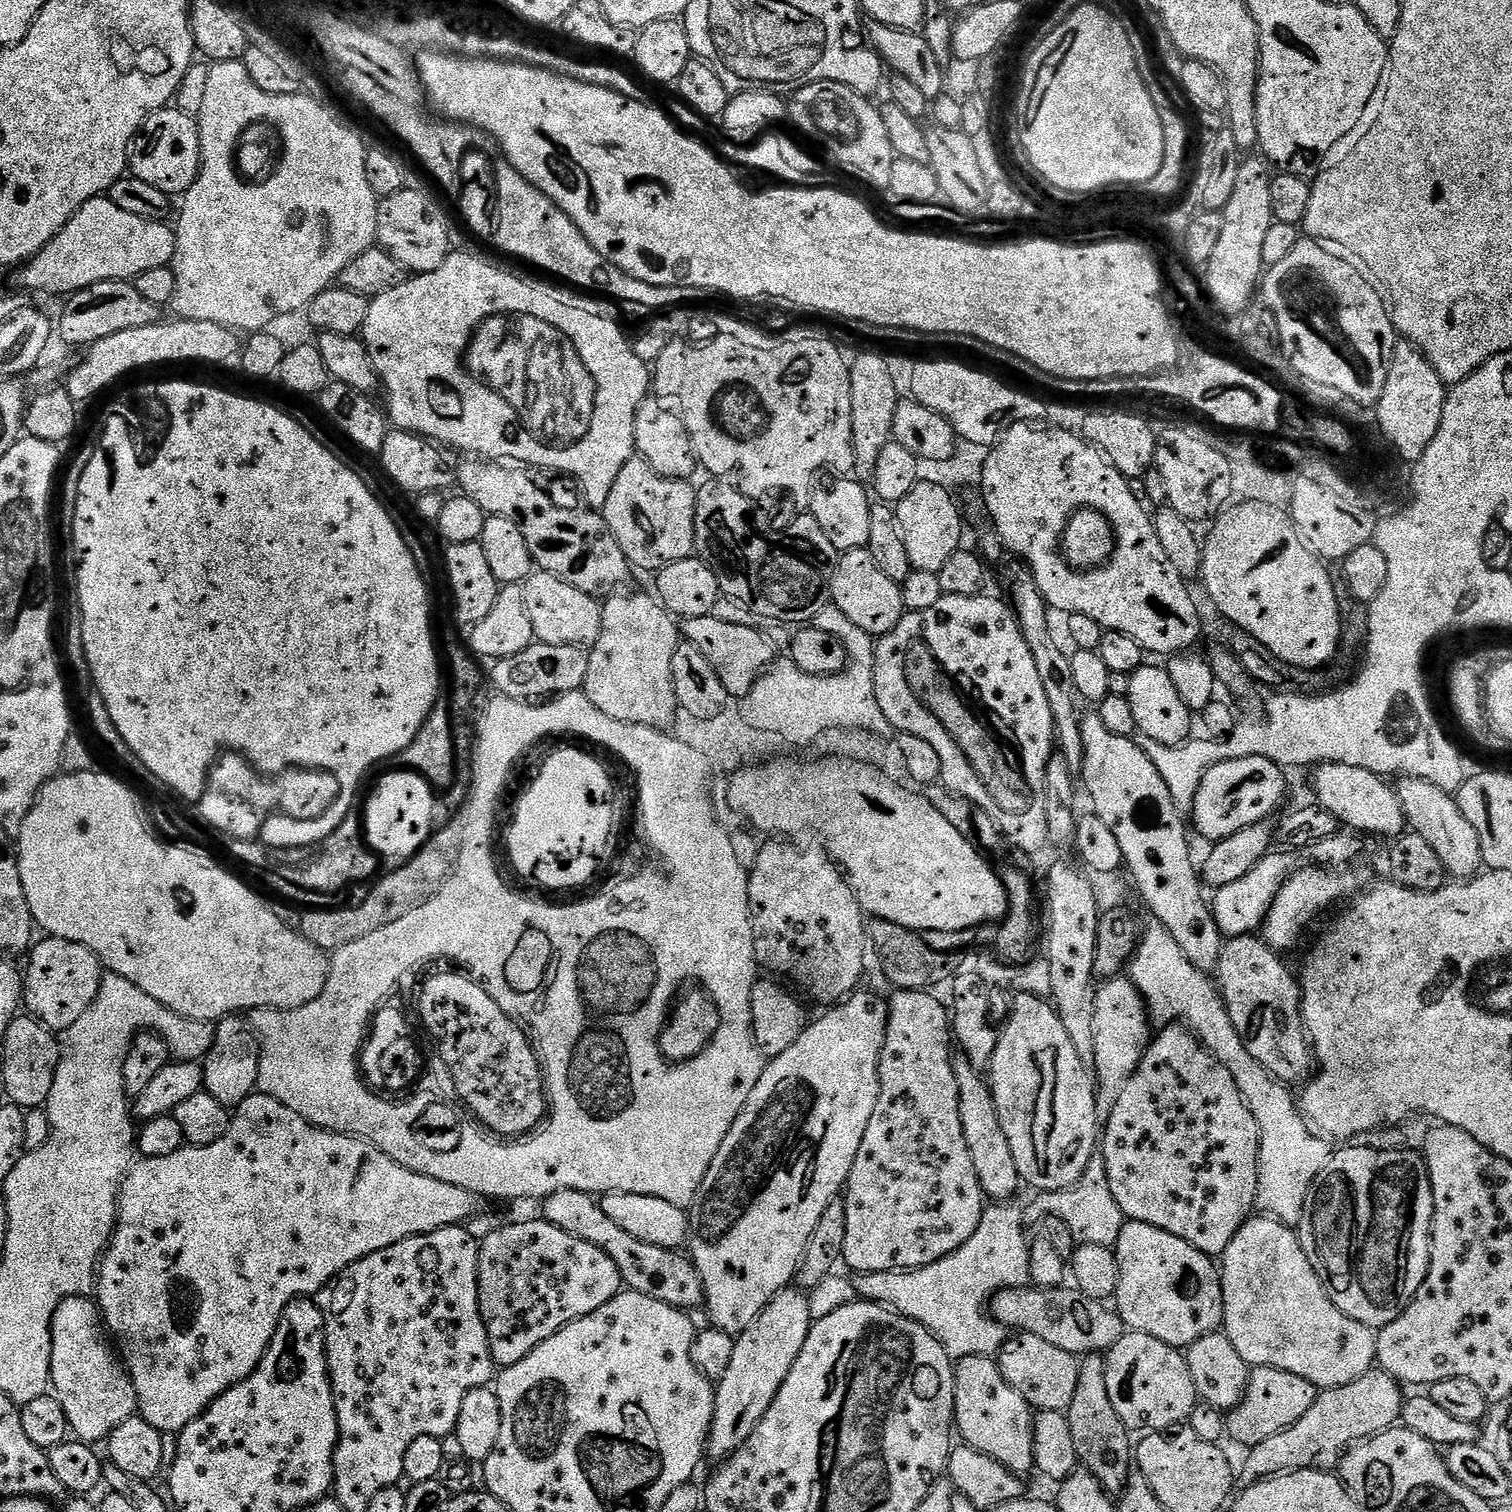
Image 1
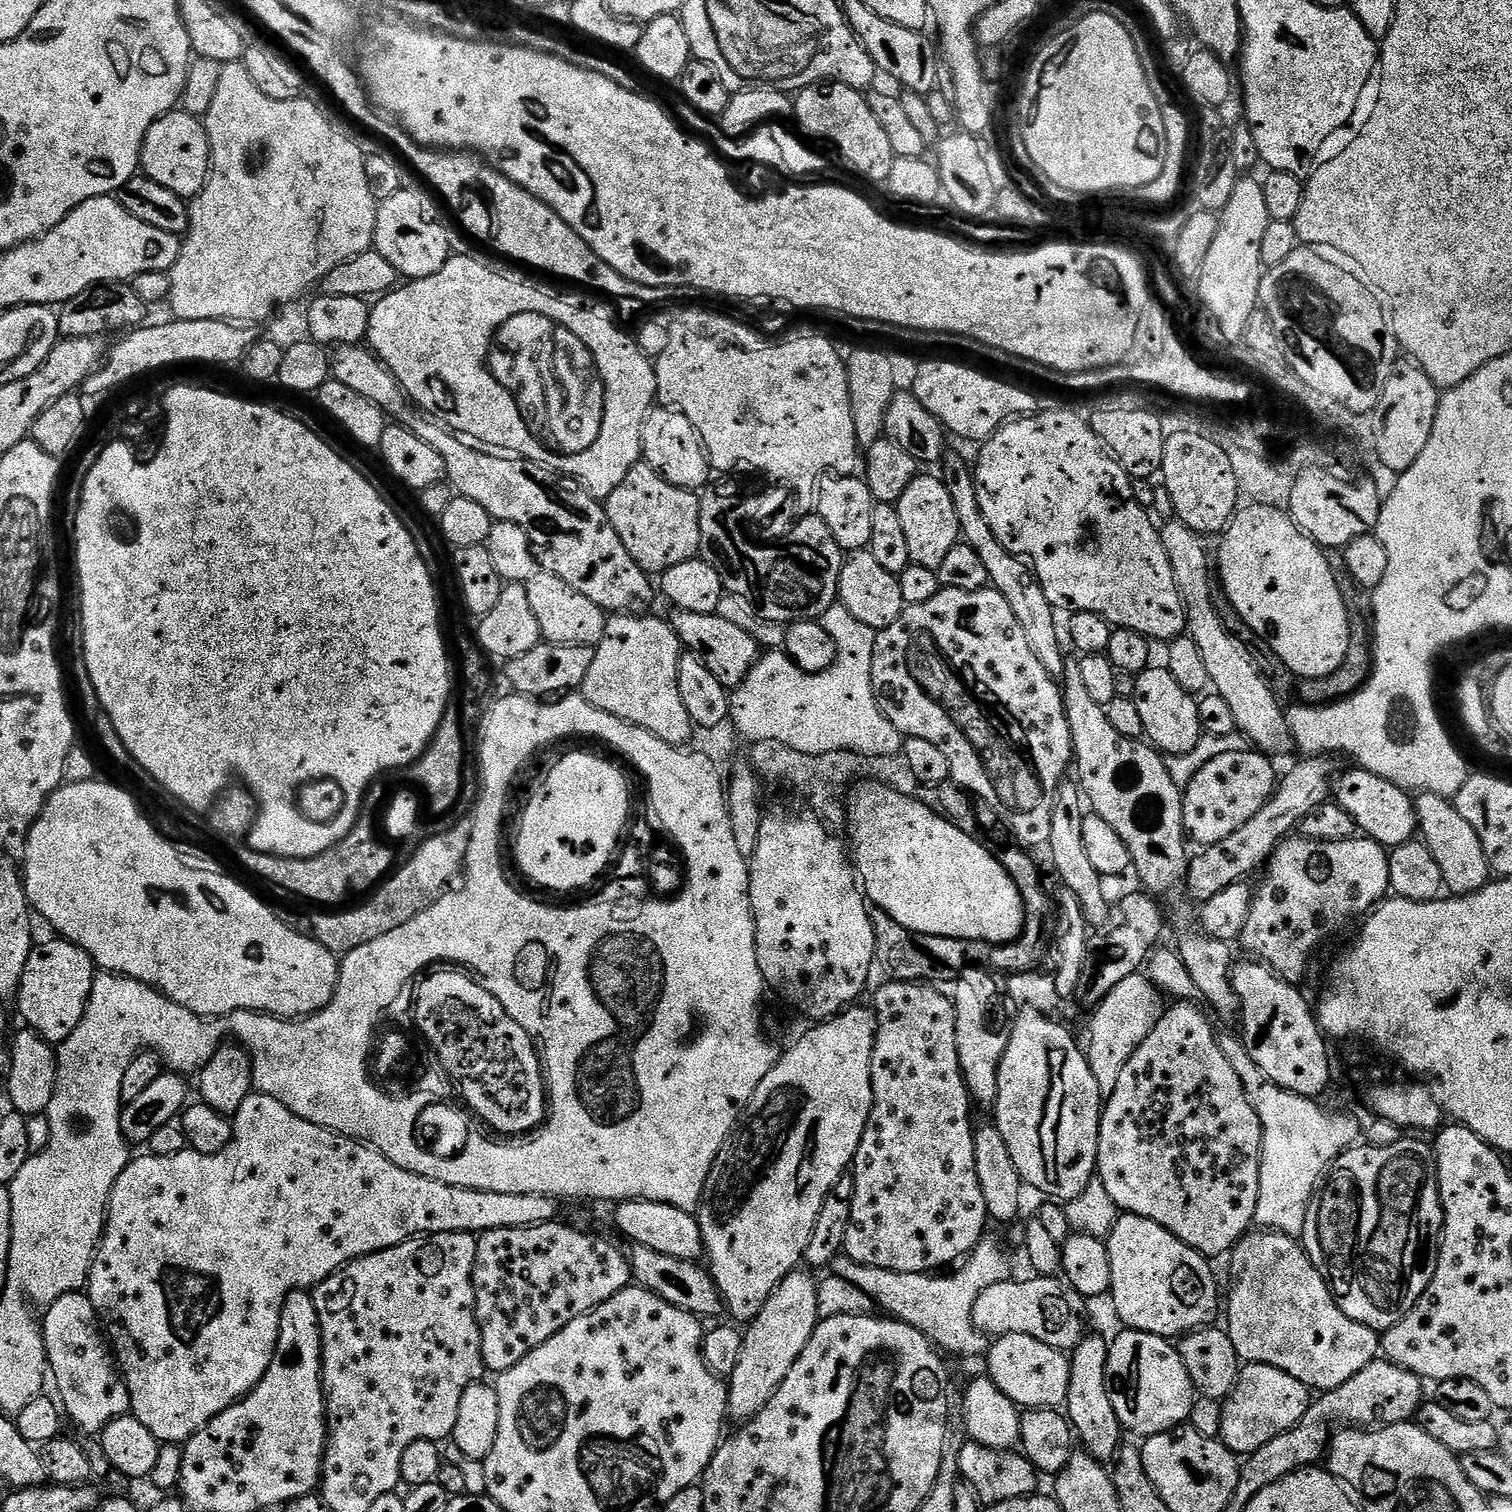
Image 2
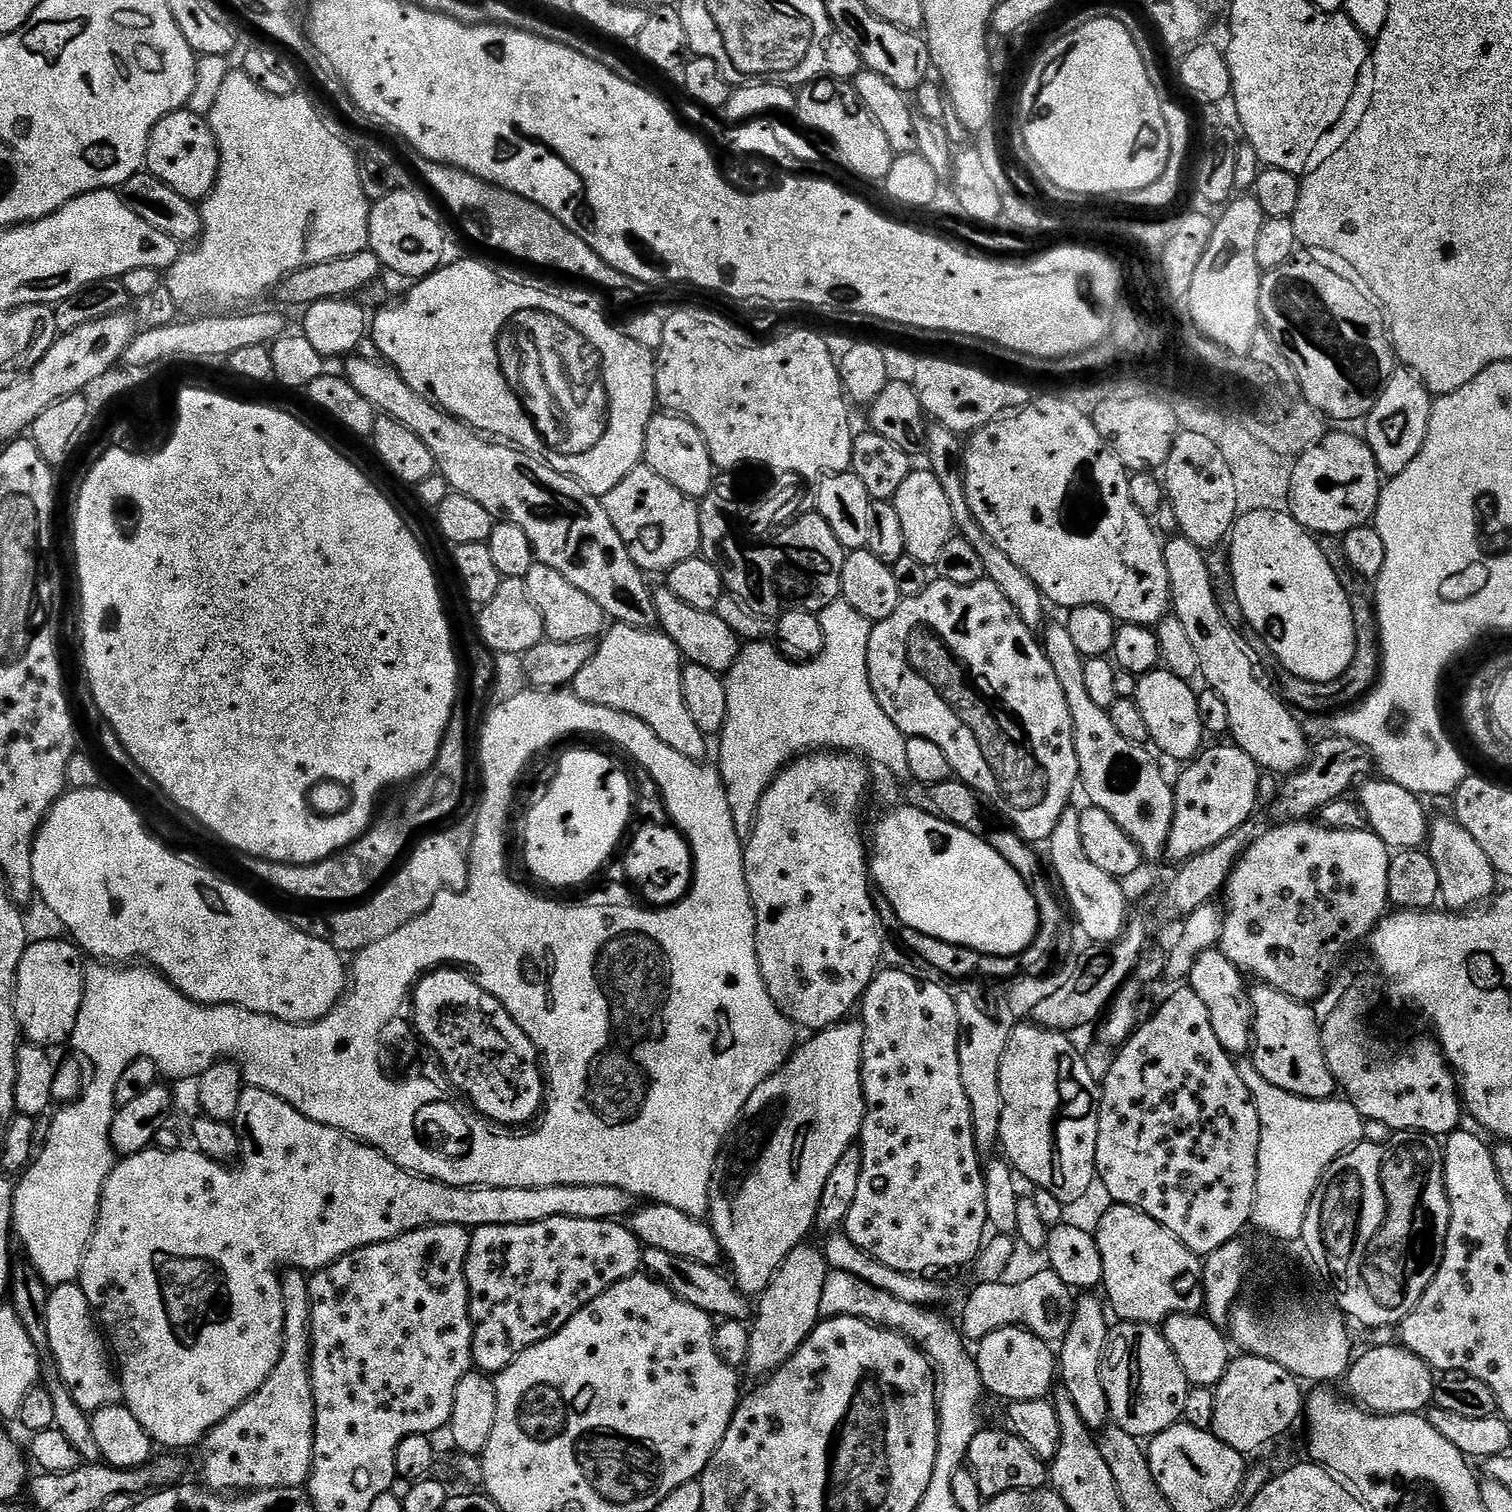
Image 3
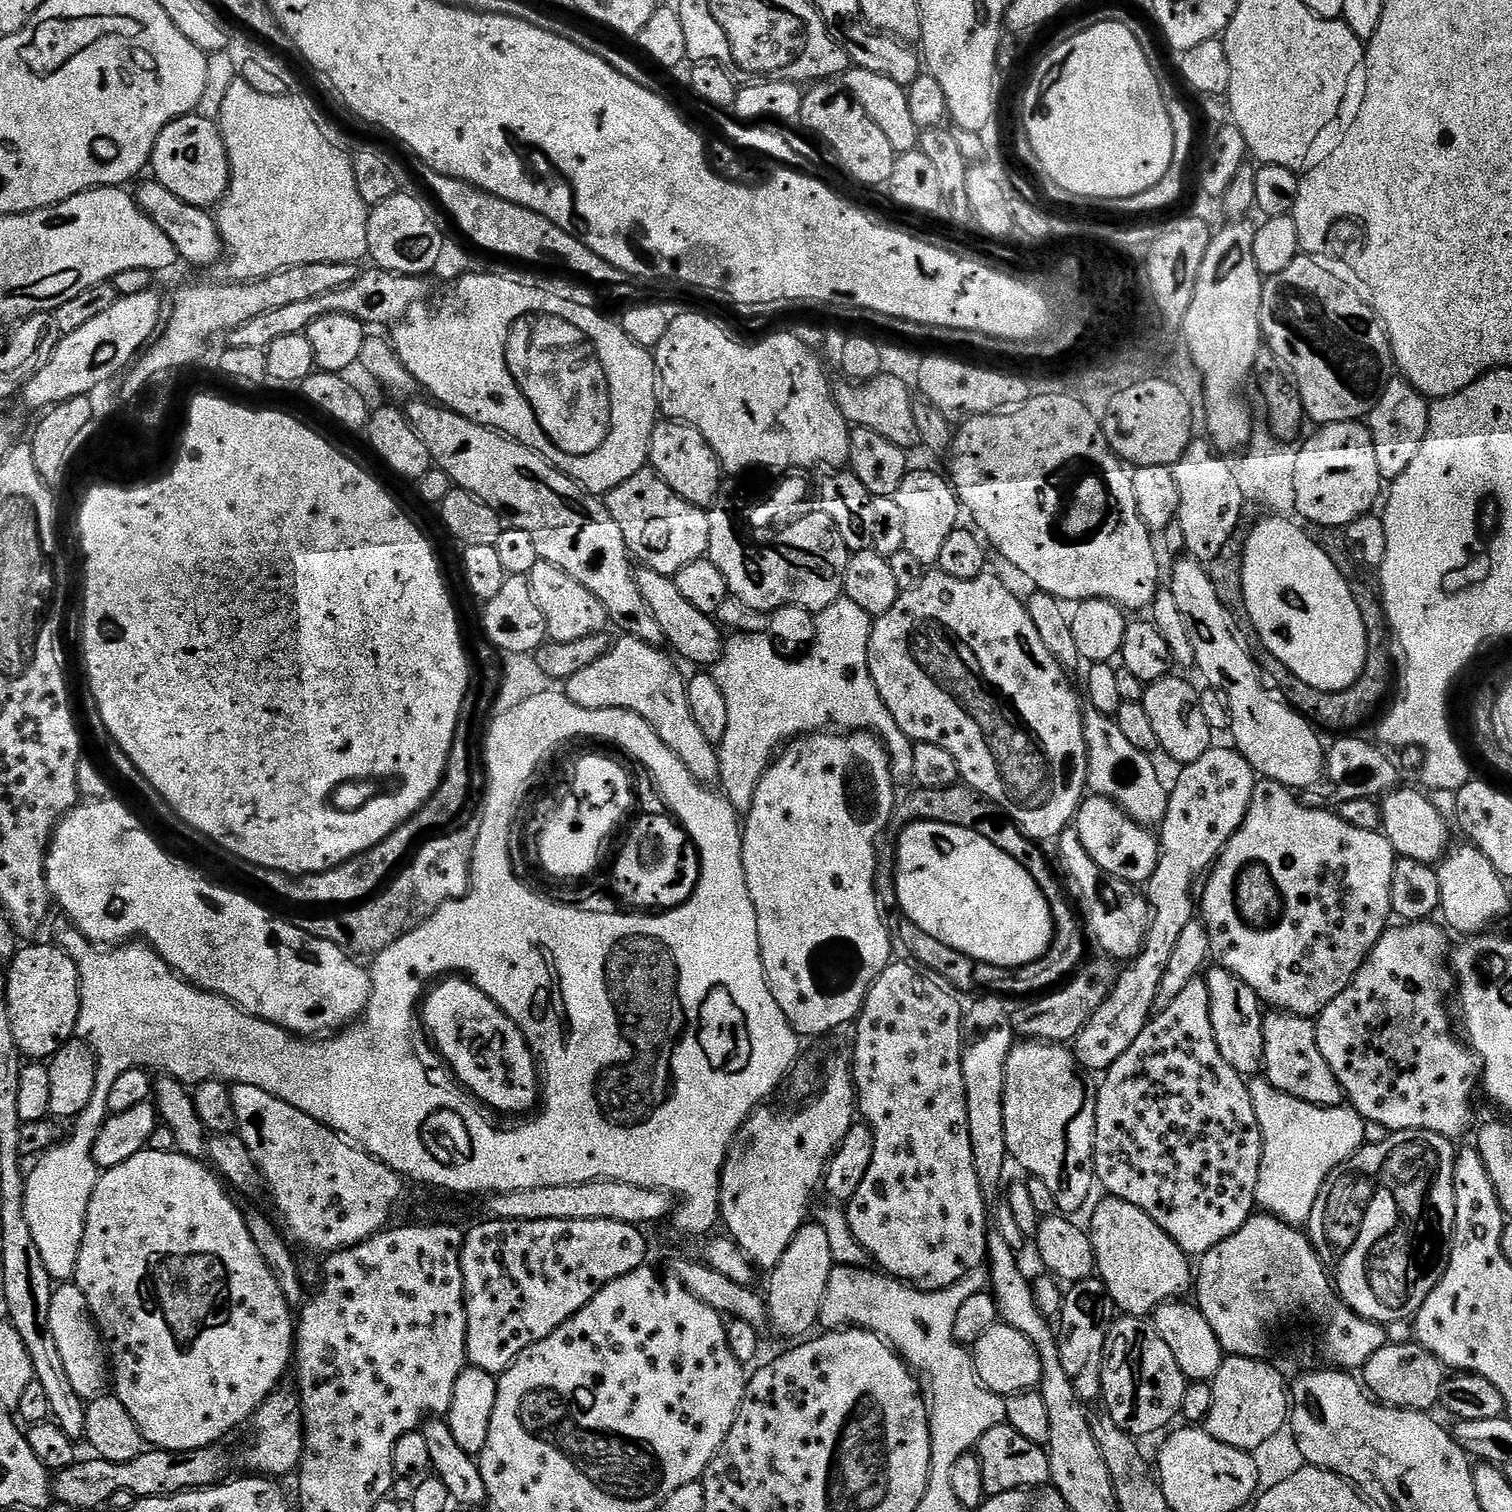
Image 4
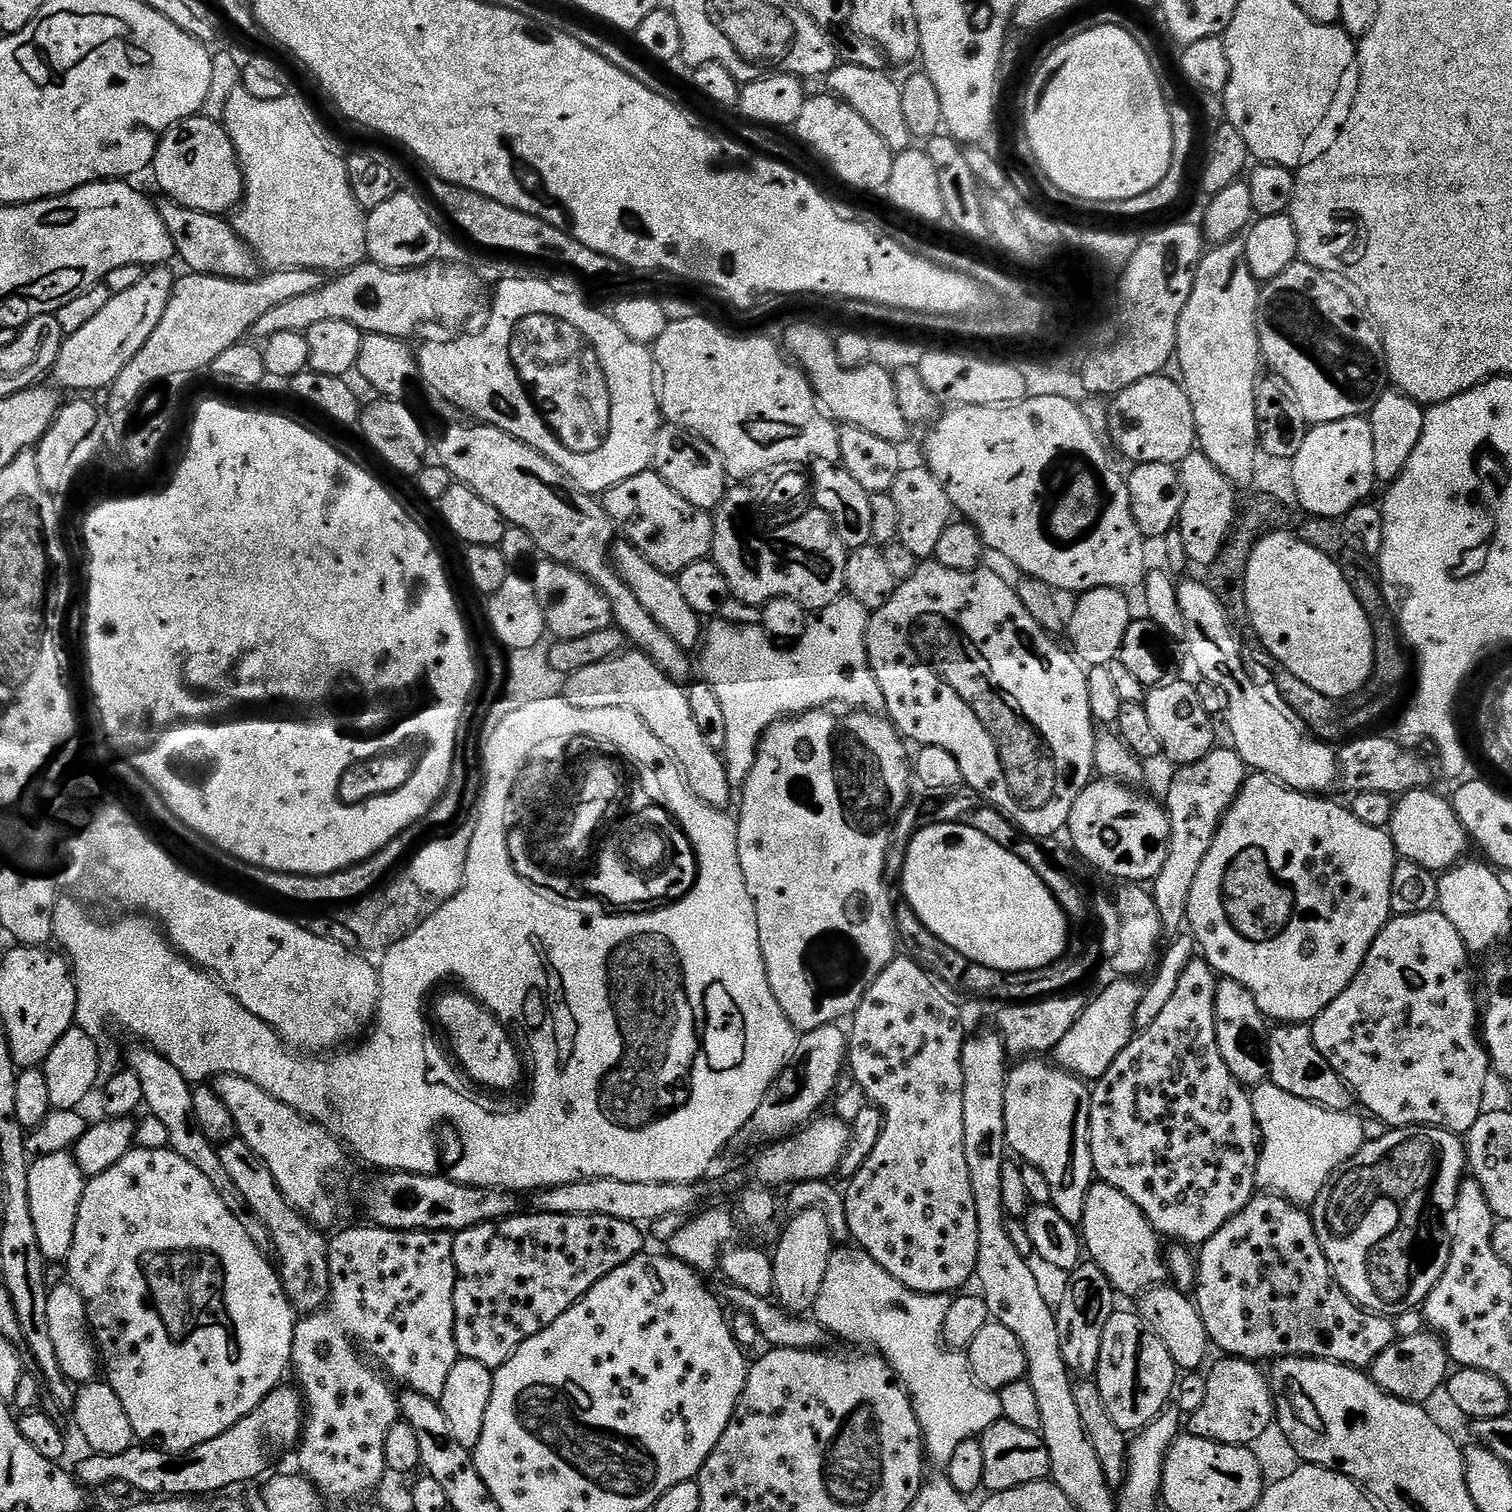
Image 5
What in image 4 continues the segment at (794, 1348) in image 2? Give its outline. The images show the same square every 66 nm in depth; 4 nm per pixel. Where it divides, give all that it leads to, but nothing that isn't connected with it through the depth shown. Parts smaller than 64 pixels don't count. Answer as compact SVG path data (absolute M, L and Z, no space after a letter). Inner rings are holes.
M819 1222L805 1223L798 1234L794 1234L790 1246L786 1246L786 1254L782 1254L769 1275L772 1277L768 1280L766 1301L772 1332L776 1331L780 1336L804 1338L813 1331L812 1327L817 1327L833 1267L830 1238L826 1238L826 1230Z

